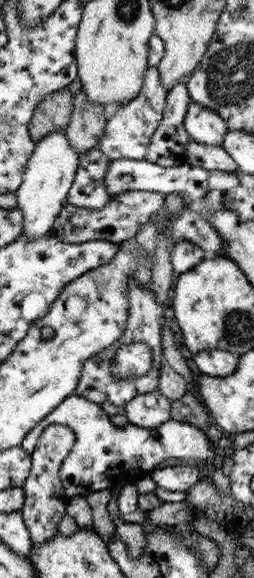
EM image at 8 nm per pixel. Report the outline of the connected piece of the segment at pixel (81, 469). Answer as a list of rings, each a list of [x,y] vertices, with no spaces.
[[[72,394],[24,437],[23,449],[30,455],[42,432],[52,424],[64,424],[72,429],[72,433],[76,435],[75,441],[69,455],[61,464],[59,474],[67,498],[88,497],[94,492],[112,492],[127,485],[134,485],[139,478],[144,478],[168,458],[179,458],[188,462],[196,460],[214,466],[216,453],[212,449],[210,439],[190,423],[168,420],[154,429],[134,425],[121,429],[116,428],[110,418],[112,414],[108,414],[108,410],[104,410],[100,403],[92,402],[82,395]]]

